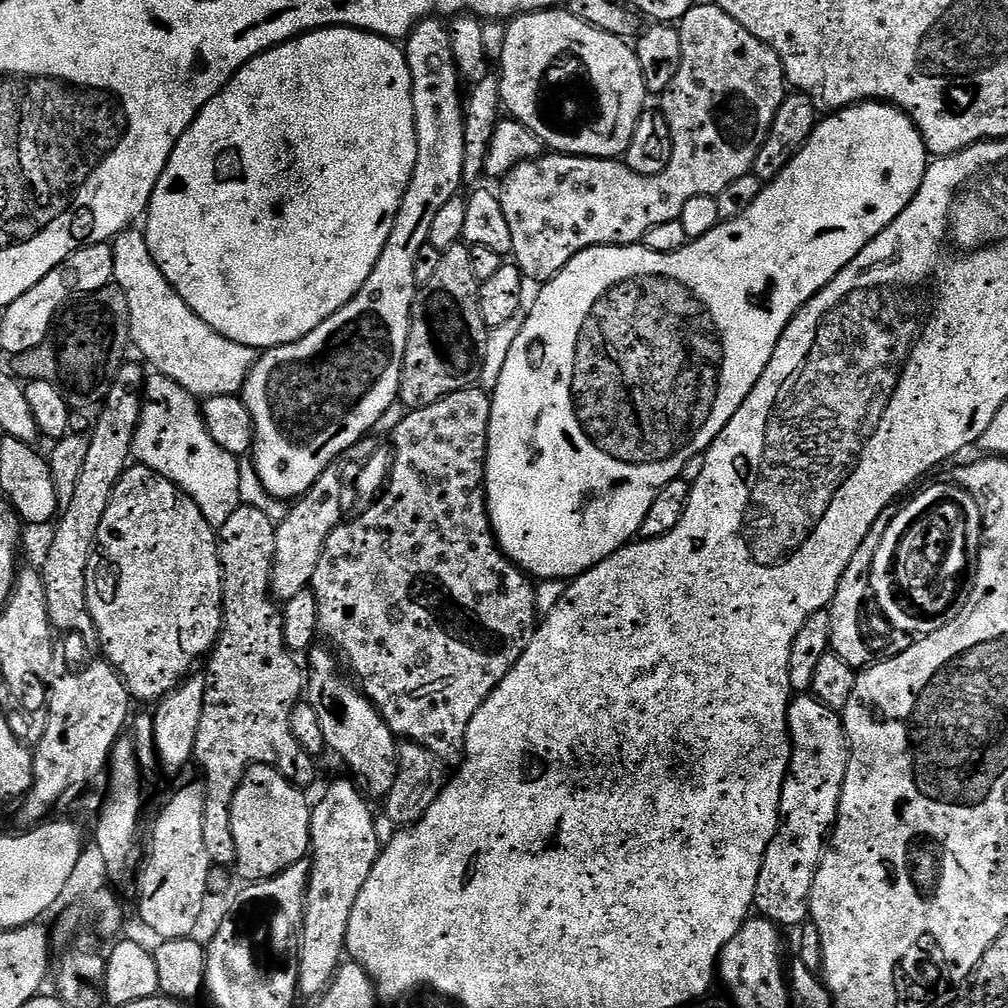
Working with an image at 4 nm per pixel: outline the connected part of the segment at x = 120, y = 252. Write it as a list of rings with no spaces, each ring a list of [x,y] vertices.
[[[136,226],[129,227],[111,241],[114,254],[112,278],[115,287],[126,294],[130,306],[130,330],[128,335],[155,371],[182,386],[183,390],[197,398],[210,396],[234,396],[244,391],[244,384],[258,359],[257,349],[247,348],[230,342],[218,334],[166,282],[162,270],[150,254],[143,231]]]

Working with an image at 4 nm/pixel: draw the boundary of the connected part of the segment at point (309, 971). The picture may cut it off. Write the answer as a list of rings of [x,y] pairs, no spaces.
[[[351,779],[336,780],[324,792],[320,801],[315,801],[312,810],[312,847],[310,863],[312,872],[308,876],[308,892],[304,895],[304,930],[300,933],[300,970],[298,988],[308,998],[315,998],[325,992],[336,976],[346,956],[346,934],[354,902],[374,870],[374,862],[380,857],[382,839],[376,833],[376,820],[372,808],[363,792]]]

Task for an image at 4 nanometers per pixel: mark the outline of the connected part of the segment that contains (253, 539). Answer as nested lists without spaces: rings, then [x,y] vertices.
[[[241,504],[230,518],[226,519],[224,525],[218,528],[218,543],[220,546],[220,565],[222,566],[222,574],[224,575],[224,624],[220,627],[220,637],[216,639],[216,647],[212,649],[207,657],[206,665],[208,664],[208,672],[206,671],[206,679],[204,681],[204,689],[206,690],[206,698],[202,706],[202,722],[198,722],[198,738],[196,739],[196,750],[194,753],[195,763],[200,763],[200,768],[204,771],[204,780],[202,779],[202,787],[204,790],[204,813],[202,814],[202,842],[206,842],[206,854],[210,854],[213,865],[228,864],[235,865],[236,862],[236,847],[234,846],[234,830],[230,826],[230,806],[232,805],[232,795],[241,782],[244,780],[244,775],[253,764],[265,764],[271,768],[276,768],[286,779],[295,784],[297,788],[307,789],[308,784],[312,784],[316,780],[316,764],[317,761],[310,754],[306,754],[306,750],[302,750],[302,746],[298,746],[298,738],[294,738],[292,727],[290,726],[290,718],[294,714],[294,706],[301,703],[302,693],[306,688],[306,676],[296,665],[297,657],[288,651],[284,635],[282,634],[282,620],[284,613],[281,605],[277,603],[272,595],[272,559],[274,558],[274,538],[276,537],[277,521],[271,520],[263,513],[262,510],[251,508],[250,505]]]

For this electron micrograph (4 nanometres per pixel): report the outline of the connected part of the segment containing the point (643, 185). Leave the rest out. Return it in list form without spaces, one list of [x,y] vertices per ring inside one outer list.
[[[697,2],[690,10],[690,14],[686,14],[686,18],[680,20],[678,27],[682,38],[682,62],[678,66],[678,74],[674,74],[674,82],[670,82],[668,89],[659,97],[660,104],[658,104],[659,111],[663,112],[666,122],[670,126],[670,138],[672,139],[670,166],[666,166],[666,170],[662,170],[662,174],[643,176],[634,170],[630,170],[627,164],[617,162],[615,159],[599,160],[596,156],[541,154],[535,160],[527,160],[518,166],[514,166],[514,170],[510,170],[507,176],[503,177],[501,184],[504,185],[498,188],[498,195],[502,214],[506,214],[506,223],[510,225],[510,242],[512,243],[510,256],[519,266],[520,273],[524,276],[525,281],[537,280],[537,285],[540,286],[547,284],[566,267],[570,258],[574,258],[587,248],[640,244],[644,235],[650,230],[654,230],[654,226],[662,226],[662,222],[678,220],[688,199],[699,198],[703,195],[715,197],[722,190],[726,190],[726,186],[730,186],[730,182],[738,182],[738,178],[751,173],[754,158],[758,158],[758,150],[762,150],[762,142],[766,142],[766,138],[770,134],[774,114],[778,110],[778,106],[782,106],[786,95],[786,81],[782,62],[770,46],[766,46],[761,40],[754,38],[754,34],[750,34],[750,30],[738,26],[738,22],[734,22],[734,18],[730,18],[730,14],[726,14],[714,2],[708,2],[708,4]]]

